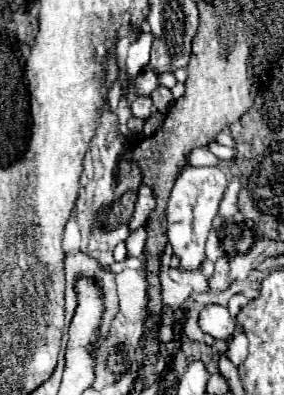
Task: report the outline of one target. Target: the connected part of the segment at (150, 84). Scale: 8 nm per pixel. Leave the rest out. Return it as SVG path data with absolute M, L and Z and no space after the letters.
M143 67L135 79L135 93L137 95L151 95L157 87L159 87L157 75L149 67Z

